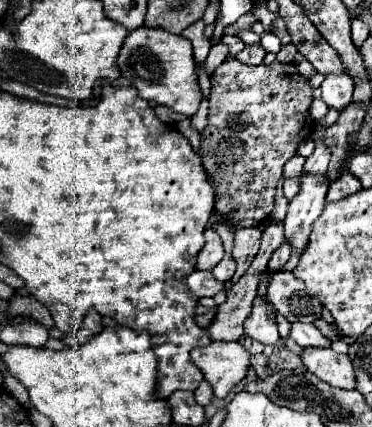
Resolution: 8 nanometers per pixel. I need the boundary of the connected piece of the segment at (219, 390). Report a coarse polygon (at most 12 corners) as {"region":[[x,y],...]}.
{"region":[[212,342],[190,356],[218,398],[250,368],[238,342]]}

